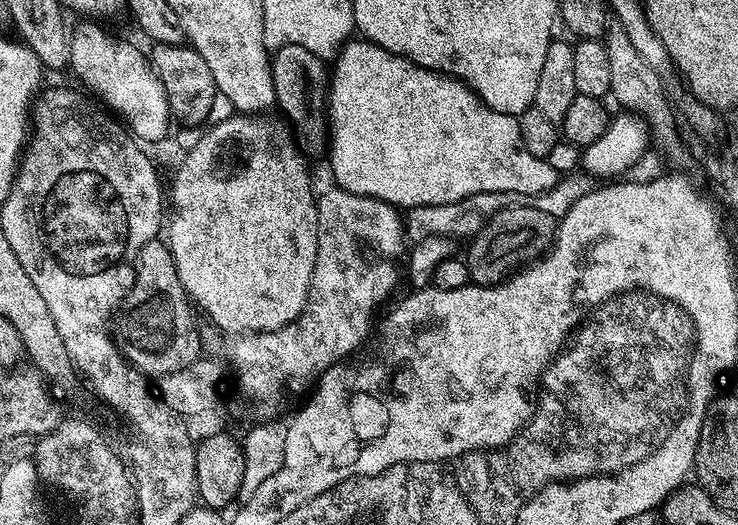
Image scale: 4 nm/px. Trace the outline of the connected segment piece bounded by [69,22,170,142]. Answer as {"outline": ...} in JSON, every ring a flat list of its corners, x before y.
{"outline":[[80,22,76,33,74,31,71,33,70,72,73,72,85,84,85,86,83,85,85,89,93,88,101,96,99,99,113,113,121,112,121,114,116,114,121,117,128,116,128,120,126,119,127,127,137,141,160,140,164,135,168,136,170,113,166,90,156,77,149,57,145,53,143,56,134,45,127,44,126,41,119,40,116,36,111,36,106,29,99,28,96,24,99,23]]}

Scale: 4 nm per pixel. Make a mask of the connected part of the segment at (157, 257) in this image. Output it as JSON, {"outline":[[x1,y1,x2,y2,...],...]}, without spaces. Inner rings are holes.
{"outline":[[163,239,146,242,136,263,136,281,124,295,122,308,125,318,132,320,128,324,128,336,134,343,140,344,138,367,149,378,181,372,202,356,194,305,184,292,172,252]]}

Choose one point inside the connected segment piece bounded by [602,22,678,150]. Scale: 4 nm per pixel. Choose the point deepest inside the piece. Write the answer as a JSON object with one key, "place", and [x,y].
{"place":[638,88]}

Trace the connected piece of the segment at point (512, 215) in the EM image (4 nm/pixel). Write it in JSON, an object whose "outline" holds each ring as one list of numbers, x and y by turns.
{"outline":[[507,206,493,213,475,236,471,237,466,255,468,278,473,285,499,284,513,270,539,260,556,239,558,220,531,206]]}

